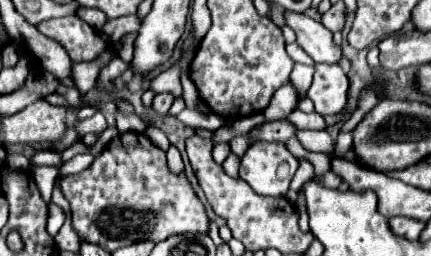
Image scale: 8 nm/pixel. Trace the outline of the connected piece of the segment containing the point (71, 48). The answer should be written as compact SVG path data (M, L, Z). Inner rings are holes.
M78 16L52 18L40 22L40 32L60 42L74 62L96 58L108 44L100 40L100 34Z

